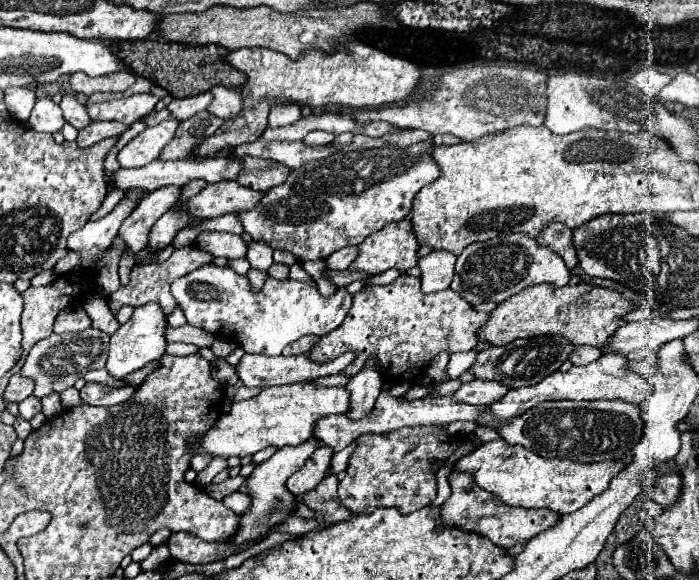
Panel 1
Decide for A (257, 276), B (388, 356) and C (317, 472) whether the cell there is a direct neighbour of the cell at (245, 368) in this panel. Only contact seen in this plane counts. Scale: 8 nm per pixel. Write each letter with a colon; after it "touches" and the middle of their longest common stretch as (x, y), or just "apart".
A: apart
B: touches (334, 358)
C: apart

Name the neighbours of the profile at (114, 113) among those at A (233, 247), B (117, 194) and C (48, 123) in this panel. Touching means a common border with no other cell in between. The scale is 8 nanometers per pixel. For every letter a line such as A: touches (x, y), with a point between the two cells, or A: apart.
A: apart
B: apart
C: apart

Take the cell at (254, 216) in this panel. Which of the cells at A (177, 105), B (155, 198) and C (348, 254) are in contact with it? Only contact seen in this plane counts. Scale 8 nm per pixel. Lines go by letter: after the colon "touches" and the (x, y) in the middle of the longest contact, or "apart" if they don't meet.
A: apart
B: apart
C: touches (339, 249)

